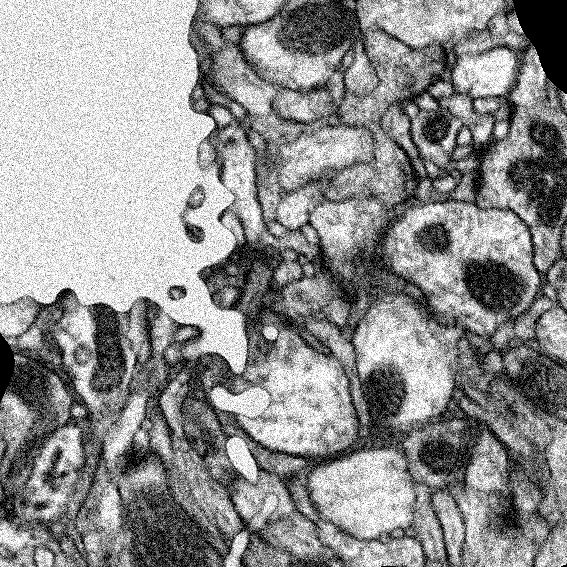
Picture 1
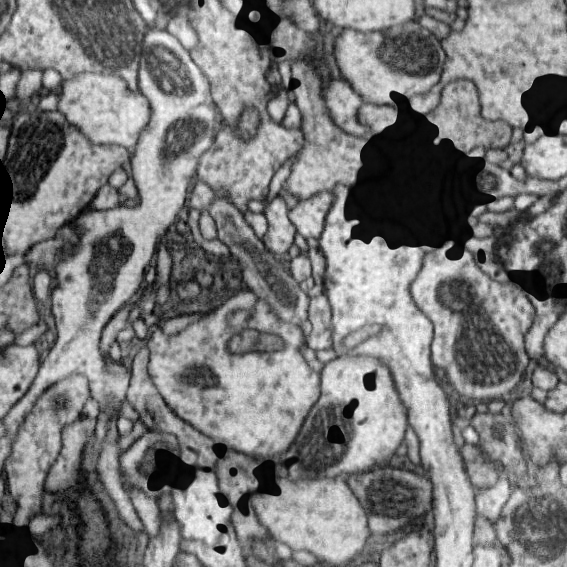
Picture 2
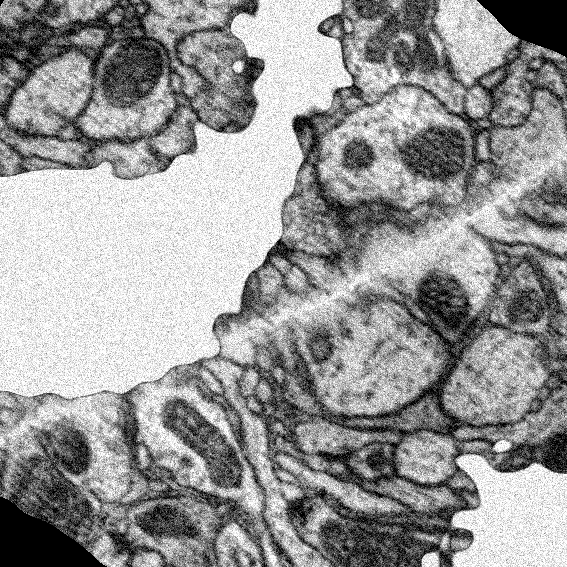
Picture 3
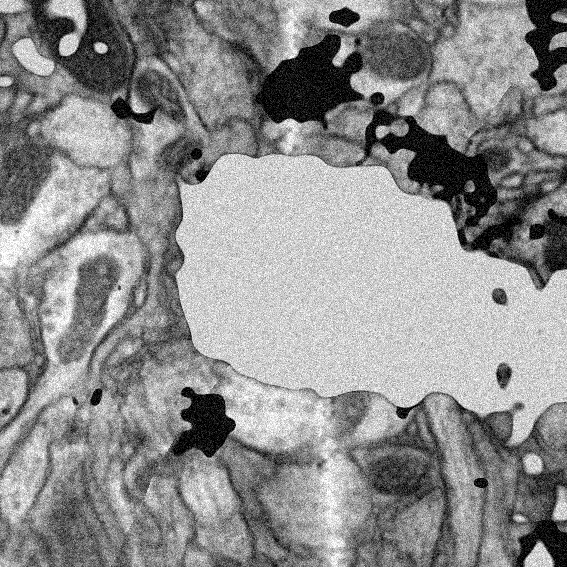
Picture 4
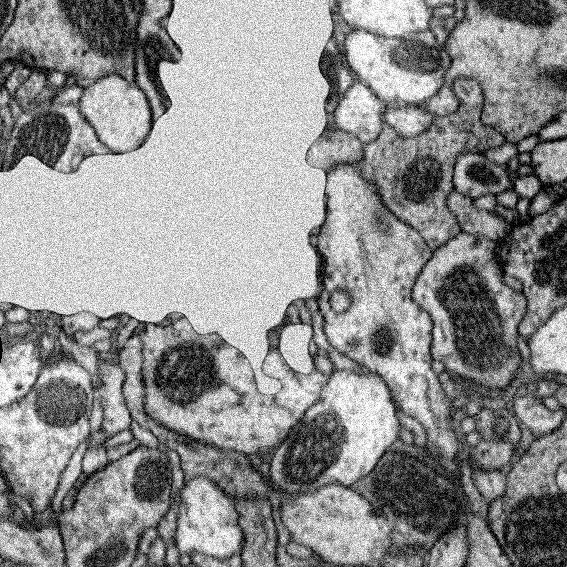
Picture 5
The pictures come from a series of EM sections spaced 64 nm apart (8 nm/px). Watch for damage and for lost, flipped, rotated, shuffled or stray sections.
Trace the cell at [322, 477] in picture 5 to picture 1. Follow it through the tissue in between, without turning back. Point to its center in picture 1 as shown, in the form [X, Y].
[407, 364]

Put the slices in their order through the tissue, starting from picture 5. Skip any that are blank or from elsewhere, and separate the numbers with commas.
5, 2, 4, 3, 1

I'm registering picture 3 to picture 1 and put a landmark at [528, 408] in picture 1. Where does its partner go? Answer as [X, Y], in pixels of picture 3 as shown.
[561, 212]

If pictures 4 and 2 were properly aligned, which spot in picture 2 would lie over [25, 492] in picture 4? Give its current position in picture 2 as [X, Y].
[36, 468]

